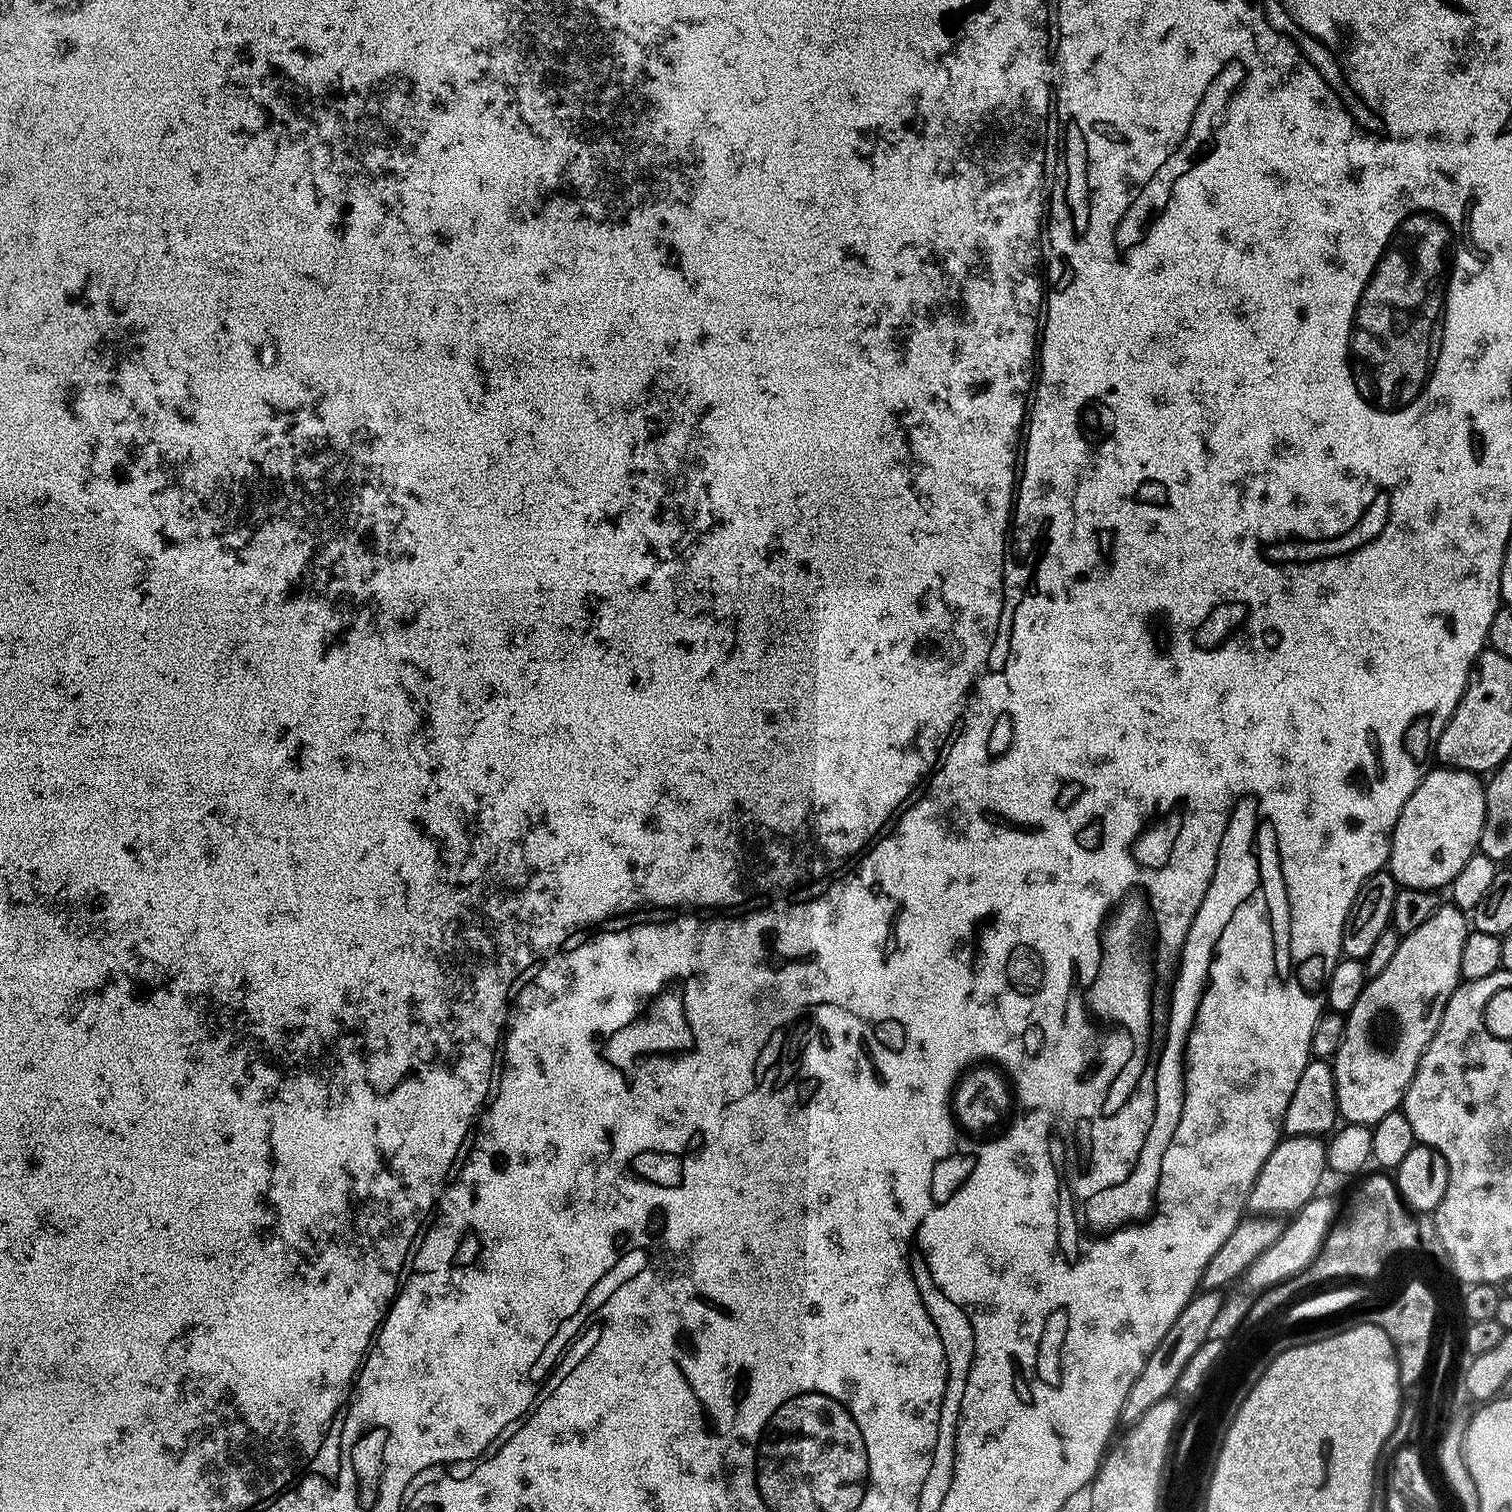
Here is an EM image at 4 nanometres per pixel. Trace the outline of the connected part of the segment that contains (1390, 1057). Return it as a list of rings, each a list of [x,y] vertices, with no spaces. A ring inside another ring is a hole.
[[[1442,906],[1426,926],[1403,937],[1398,954],[1383,974],[1371,977],[1352,1012],[1346,1016],[1348,1025],[1342,1046],[1334,1057],[1336,1093],[1341,1117],[1349,1125],[1374,1126],[1386,1114],[1401,1111],[1408,1087],[1418,1074],[1418,1066],[1426,1050],[1434,1042],[1446,1014],[1446,1006],[1462,983],[1462,946],[1470,931],[1470,920],[1455,906]]]

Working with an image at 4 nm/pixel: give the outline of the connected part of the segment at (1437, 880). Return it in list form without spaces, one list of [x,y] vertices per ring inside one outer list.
[[[1443,766],[1437,769],[1429,771],[1422,786],[1414,790],[1414,798],[1406,802],[1406,810],[1392,831],[1390,871],[1400,888],[1447,889],[1462,874],[1466,862],[1480,852],[1488,801],[1485,781],[1475,772]]]

